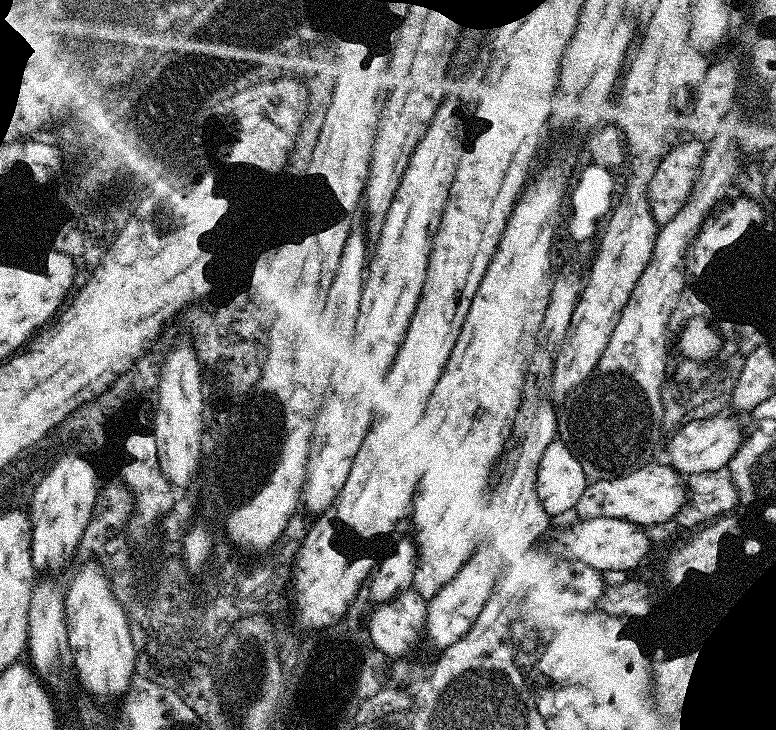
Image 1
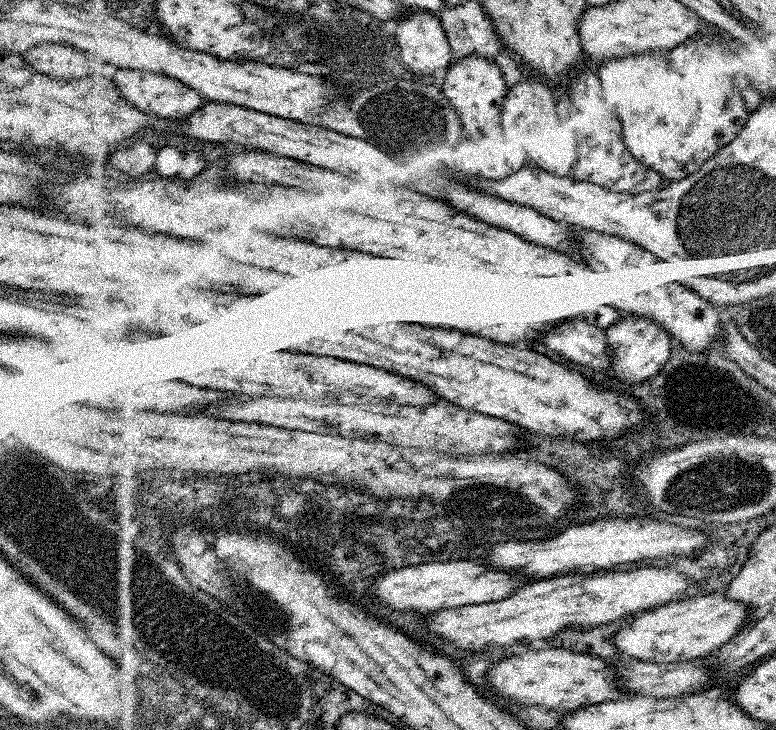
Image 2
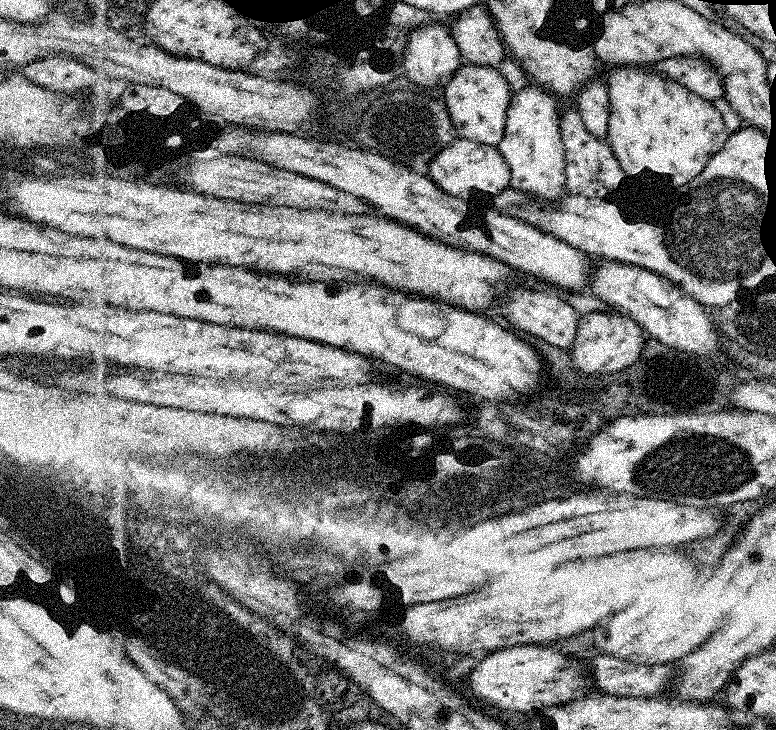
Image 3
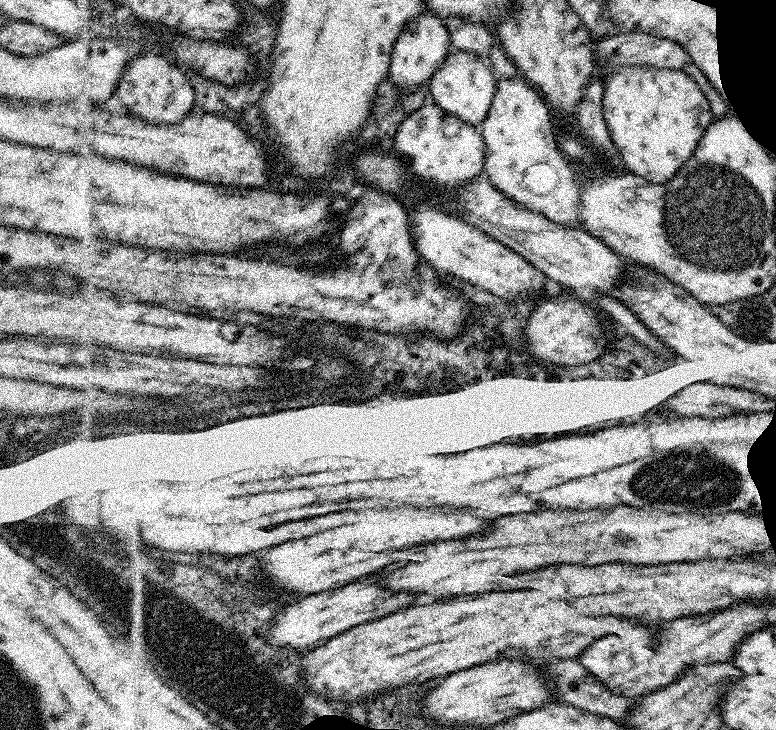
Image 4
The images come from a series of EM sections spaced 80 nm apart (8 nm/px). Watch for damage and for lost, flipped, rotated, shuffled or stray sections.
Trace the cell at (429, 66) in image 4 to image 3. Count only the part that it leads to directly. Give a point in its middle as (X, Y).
(431, 52)

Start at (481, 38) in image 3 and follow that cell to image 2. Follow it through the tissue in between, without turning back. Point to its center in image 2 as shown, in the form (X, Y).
(470, 31)

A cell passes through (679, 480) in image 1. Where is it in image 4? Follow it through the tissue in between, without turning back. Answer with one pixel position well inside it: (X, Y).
(465, 87)

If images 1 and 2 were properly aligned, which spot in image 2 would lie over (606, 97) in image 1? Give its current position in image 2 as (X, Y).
(84, 171)

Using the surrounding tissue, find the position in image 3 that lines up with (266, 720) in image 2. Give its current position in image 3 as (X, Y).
(263, 713)

